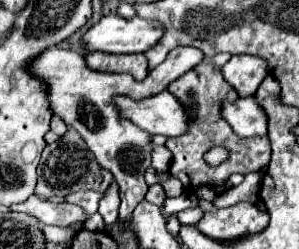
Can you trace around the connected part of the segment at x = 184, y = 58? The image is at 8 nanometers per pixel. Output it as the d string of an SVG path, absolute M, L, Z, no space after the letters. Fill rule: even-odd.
M51 47L39 53L27 65L27 71L39 81L43 81L45 85L51 113L61 117L75 131L79 131L89 151L95 155L97 163L113 173L121 193L121 207L119 207L121 221L127 221L127 217L131 217L131 209L135 209L135 205L145 199L147 183L143 179L143 173L151 165L151 145L149 145L151 137L139 127L135 127L133 123L123 121L119 113L115 113L115 105L111 105L111 97L113 95L129 95L135 99L151 97L153 93L165 91L169 83L179 79L183 73L191 71L203 59L205 57L203 53L199 53L199 49L193 49L193 47L173 49L161 65L157 65L153 71L149 72L145 81L135 81L129 73L121 73L121 75L95 73L87 69L85 59L77 51L59 49L59 47Z

